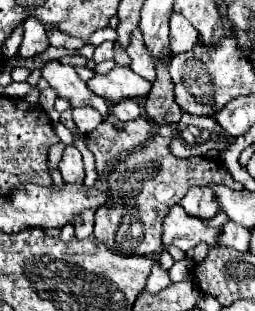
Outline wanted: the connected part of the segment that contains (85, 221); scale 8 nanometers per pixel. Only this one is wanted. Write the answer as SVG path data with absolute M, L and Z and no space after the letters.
M87 210L87 212L83 212L81 216L75 218L73 226L75 226L75 236L79 240L83 240L83 238L87 238L87 236L93 234L93 218L95 218L93 210Z

